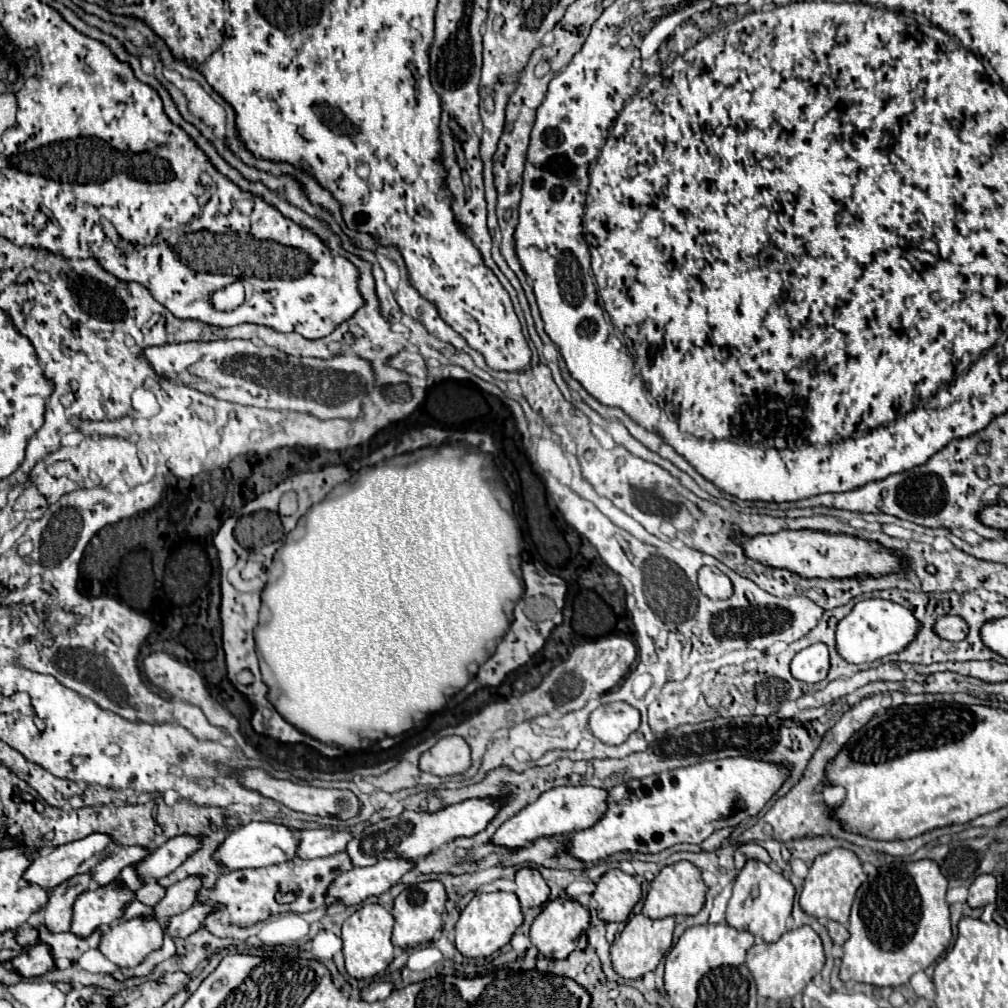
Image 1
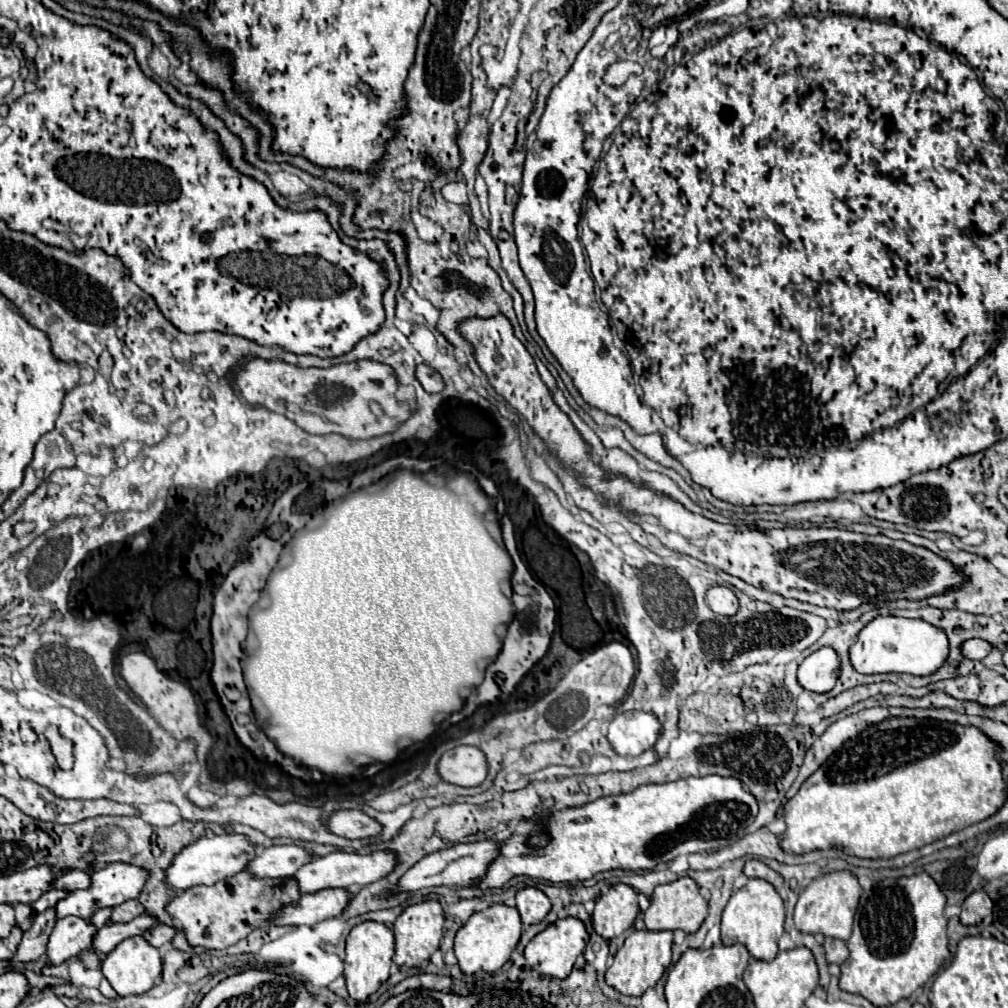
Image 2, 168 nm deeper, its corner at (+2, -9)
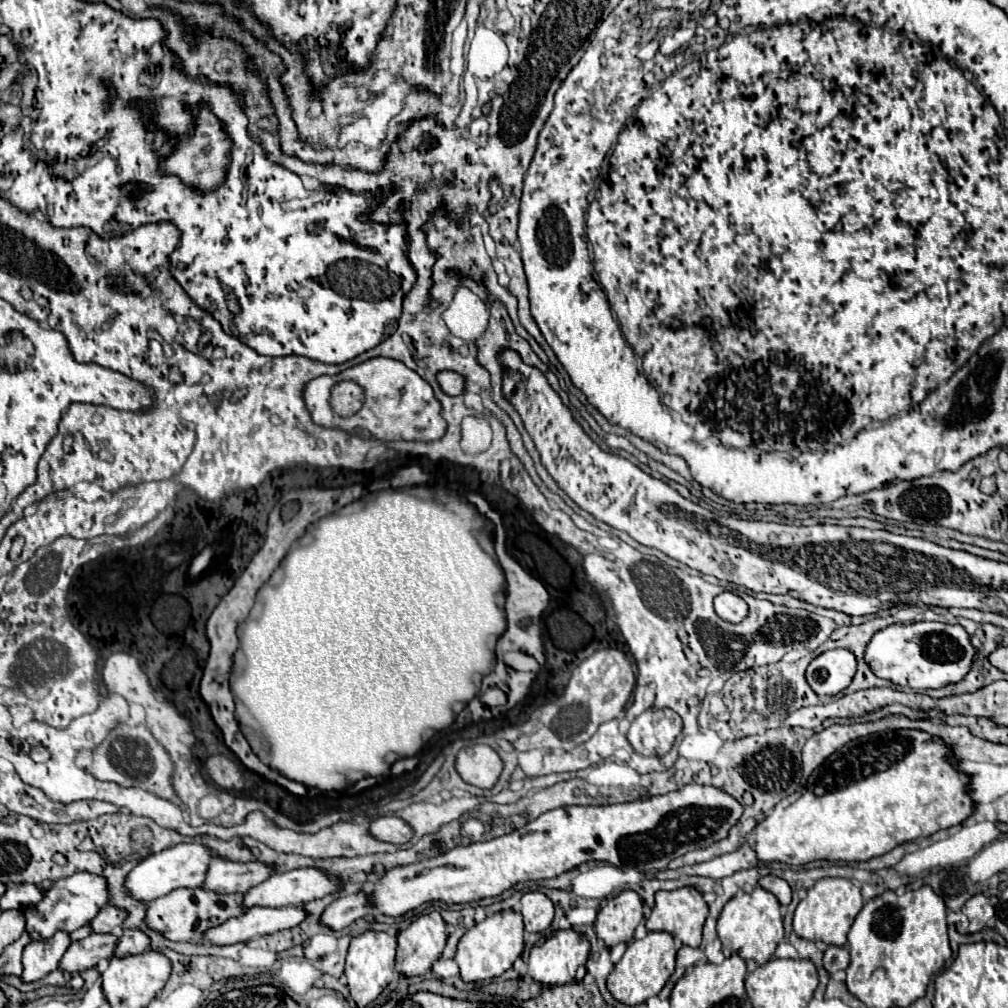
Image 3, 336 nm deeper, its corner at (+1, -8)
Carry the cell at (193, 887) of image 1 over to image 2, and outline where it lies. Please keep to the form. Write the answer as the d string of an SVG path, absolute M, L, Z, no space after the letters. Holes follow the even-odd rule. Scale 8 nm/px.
M138 916L132 922L126 924L112 924L112 926L104 926L100 928L94 938L92 938L92 950L94 952L102 952L104 956L110 954L122 940L132 938L132 936L140 936L144 930L156 926L156 922L148 922L148 918Z

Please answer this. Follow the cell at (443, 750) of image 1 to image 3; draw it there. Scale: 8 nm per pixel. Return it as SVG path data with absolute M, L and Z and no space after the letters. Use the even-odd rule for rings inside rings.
M471 745L463 747L455 759L457 773L469 785L479 789L491 789L503 769L499 755L489 745Z

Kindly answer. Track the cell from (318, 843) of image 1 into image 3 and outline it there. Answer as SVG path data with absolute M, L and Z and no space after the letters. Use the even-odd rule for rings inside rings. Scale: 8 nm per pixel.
M213 859L207 871L207 879L203 883L205 889L213 889L215 893L245 893L253 885L269 879L273 875L273 867L261 861L229 861L229 859Z

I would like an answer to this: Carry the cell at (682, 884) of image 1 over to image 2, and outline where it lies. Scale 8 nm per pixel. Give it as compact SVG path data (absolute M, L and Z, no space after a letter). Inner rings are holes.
M684 876L676 882L656 886L656 890L652 894L650 908L644 912L644 922L646 922L646 928L652 930L652 932L658 932L658 930L684 930L686 934L694 934L700 928L700 924L704 922L706 916L708 916L708 904L700 896L698 884L692 878Z

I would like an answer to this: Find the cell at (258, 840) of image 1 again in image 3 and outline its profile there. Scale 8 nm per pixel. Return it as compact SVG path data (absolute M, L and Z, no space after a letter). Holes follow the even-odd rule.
M179 843L175 847L169 847L161 853L149 855L145 857L129 875L127 875L127 891L133 899L139 901L153 901L157 897L169 895L173 889L179 887L201 887L201 881L205 881L205 873L209 869L209 861L213 861L217 855L213 853L213 849L209 849L207 845L201 843Z

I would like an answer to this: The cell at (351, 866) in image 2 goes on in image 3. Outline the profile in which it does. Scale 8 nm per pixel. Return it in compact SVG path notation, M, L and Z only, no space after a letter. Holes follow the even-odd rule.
M293 869L287 873L273 873L267 881L255 885L245 893L243 903L247 907L287 907L305 905L313 899L341 889L341 881L331 873L321 873L321 869Z

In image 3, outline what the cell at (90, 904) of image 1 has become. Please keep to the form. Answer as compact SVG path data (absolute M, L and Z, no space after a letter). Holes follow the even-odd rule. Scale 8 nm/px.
M55 933L49 941L31 941L23 951L23 981L37 981L55 971L69 945L69 933Z

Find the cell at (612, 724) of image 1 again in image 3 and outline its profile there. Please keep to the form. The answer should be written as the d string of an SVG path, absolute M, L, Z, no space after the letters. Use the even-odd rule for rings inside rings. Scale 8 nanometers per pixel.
M649 709L635 717L627 731L631 747L645 757L663 757L681 733L681 717L671 709Z

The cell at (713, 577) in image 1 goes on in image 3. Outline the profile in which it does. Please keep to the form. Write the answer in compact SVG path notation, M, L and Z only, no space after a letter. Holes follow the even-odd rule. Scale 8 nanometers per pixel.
M723 591L715 597L715 611L729 623L739 623L747 615L747 603L733 591Z

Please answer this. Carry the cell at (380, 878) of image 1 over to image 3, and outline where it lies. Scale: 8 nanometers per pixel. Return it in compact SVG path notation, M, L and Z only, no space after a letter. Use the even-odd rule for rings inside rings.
M285 907L285 909L249 909L241 917L233 917L219 927L213 927L205 933L205 939L213 945L231 945L247 943L255 937L269 935L281 929L291 929L305 921L307 913L303 907Z

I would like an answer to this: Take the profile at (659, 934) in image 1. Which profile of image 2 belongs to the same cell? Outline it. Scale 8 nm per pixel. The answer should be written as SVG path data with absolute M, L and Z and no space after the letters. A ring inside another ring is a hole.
M634 930L624 946L612 958L612 964L606 970L606 984L626 996L642 996L648 988L656 986L666 968L672 962L672 932L650 932L650 930Z

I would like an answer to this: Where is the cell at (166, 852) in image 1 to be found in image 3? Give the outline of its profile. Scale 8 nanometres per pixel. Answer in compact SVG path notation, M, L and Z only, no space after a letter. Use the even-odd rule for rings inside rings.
M75 873L71 877L59 879L51 885L51 889L45 893L43 901L37 905L27 905L23 907L23 915L27 919L27 933L39 941L39 939L49 939L55 935L55 931L75 931L83 925L87 925L99 909L109 905L109 887L105 877L97 877L93 873Z

